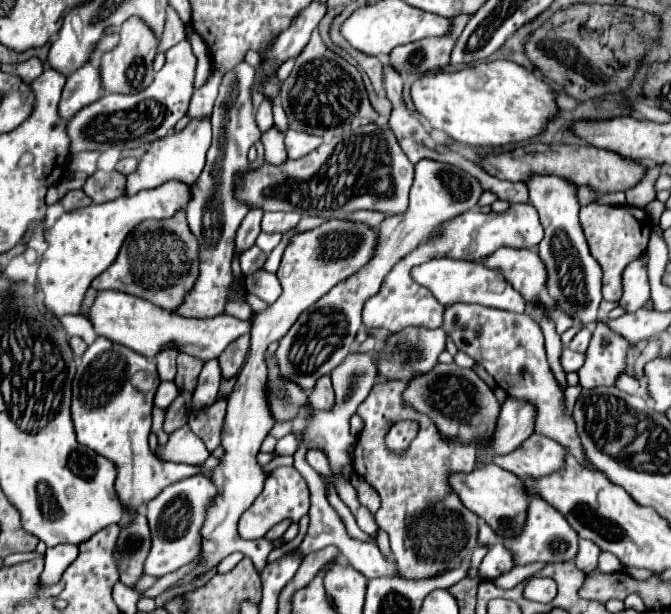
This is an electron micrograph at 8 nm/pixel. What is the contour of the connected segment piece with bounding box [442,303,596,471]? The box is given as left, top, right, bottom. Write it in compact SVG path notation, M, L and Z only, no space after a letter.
M452 303L444 307L444 325L442 329L454 341L458 351L470 355L478 365L482 365L496 383L506 391L508 397L518 401L528 401L536 409L534 431L558 441L566 451L576 457L584 467L594 469L584 455L580 443L574 415L566 411L564 389L556 381L544 351L544 335L540 327L528 313L508 313L502 309L492 309L484 305Z

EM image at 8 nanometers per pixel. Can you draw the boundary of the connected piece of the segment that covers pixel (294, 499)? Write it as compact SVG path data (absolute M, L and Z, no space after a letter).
M276 467L266 477L262 493L256 497L256 501L240 517L238 535L242 539L260 539L266 535L266 531L270 527L274 527L282 519L300 521L300 517L306 515L308 509L310 509L310 495L308 495L308 485L306 485L304 477L294 467Z

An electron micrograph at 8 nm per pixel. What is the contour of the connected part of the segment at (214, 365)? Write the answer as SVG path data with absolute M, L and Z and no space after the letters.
M210 359L210 361L204 365L202 373L200 373L198 385L196 385L194 395L192 395L192 407L194 407L194 409L202 409L202 407L212 405L212 403L216 401L220 381L222 381L220 363L218 363L218 359Z

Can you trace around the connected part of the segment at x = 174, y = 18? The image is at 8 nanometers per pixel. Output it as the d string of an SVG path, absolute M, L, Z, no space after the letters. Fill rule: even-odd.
M168 7L166 13L168 13L168 19L166 19L166 33L164 33L164 41L162 41L160 51L168 51L172 45L180 43L180 41L186 37L184 23L182 23L182 19L178 17L178 13L174 11L174 7Z

